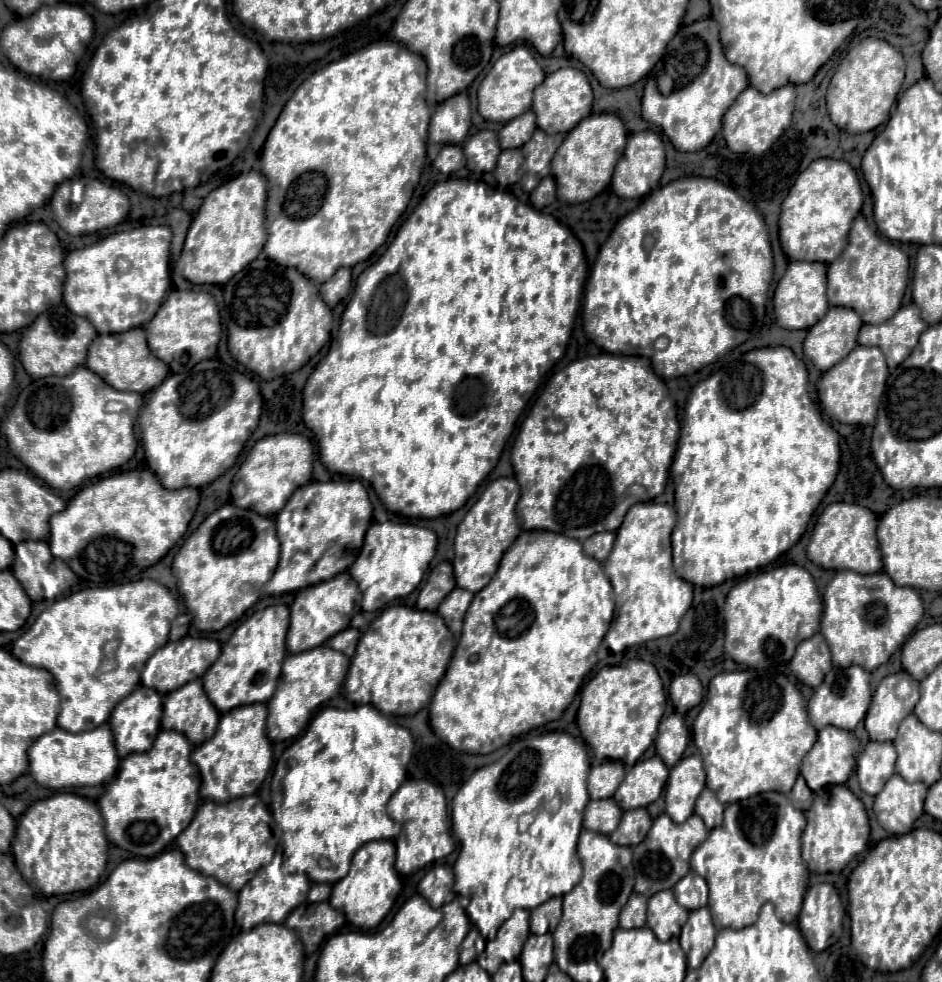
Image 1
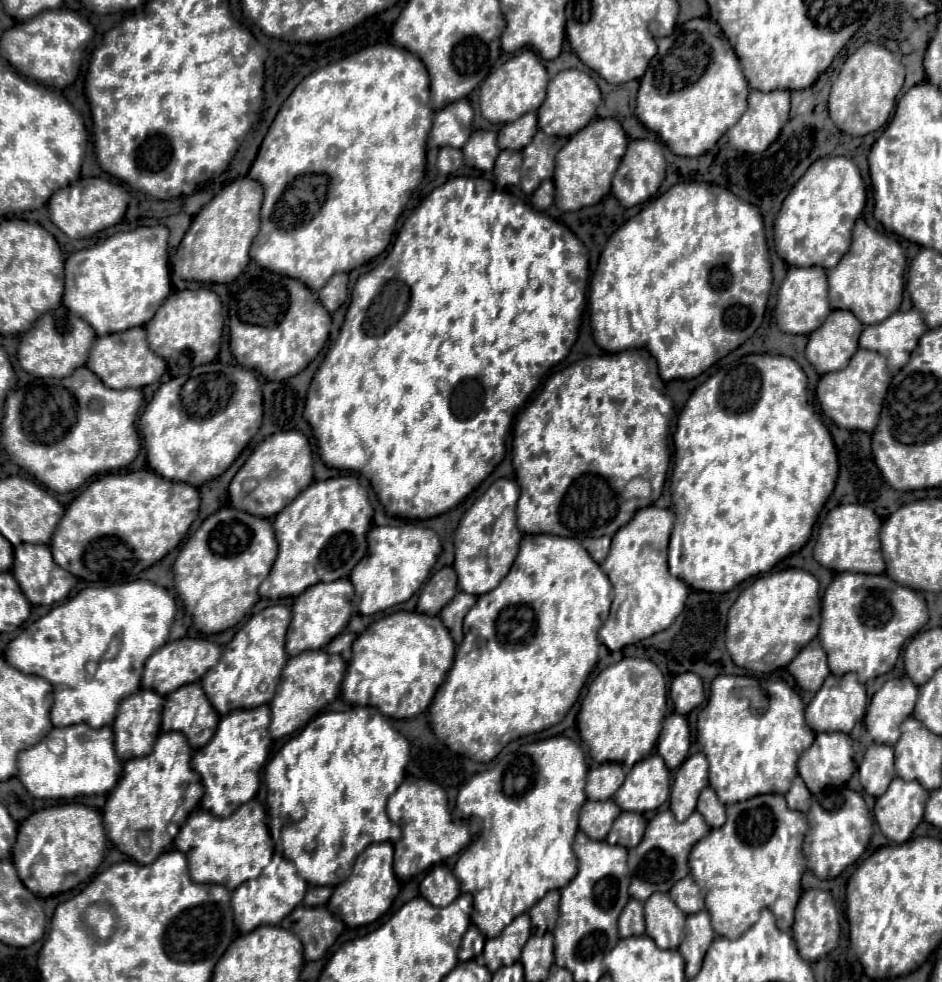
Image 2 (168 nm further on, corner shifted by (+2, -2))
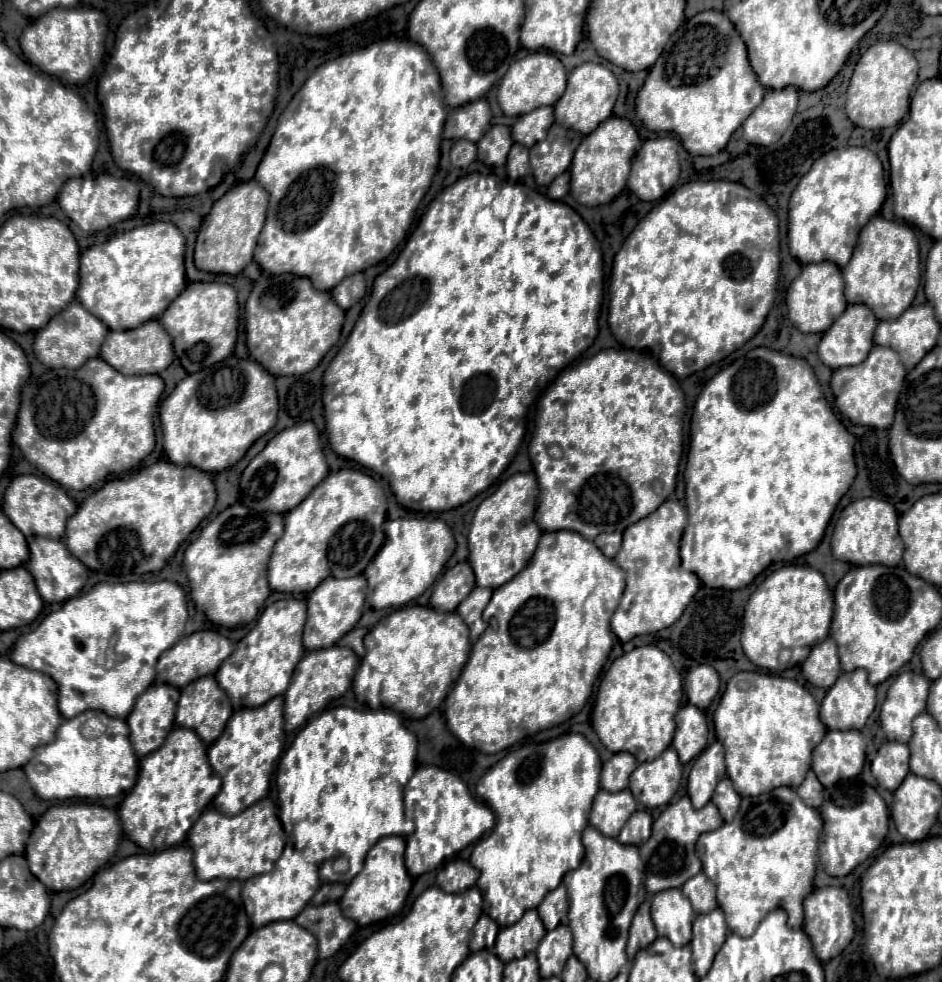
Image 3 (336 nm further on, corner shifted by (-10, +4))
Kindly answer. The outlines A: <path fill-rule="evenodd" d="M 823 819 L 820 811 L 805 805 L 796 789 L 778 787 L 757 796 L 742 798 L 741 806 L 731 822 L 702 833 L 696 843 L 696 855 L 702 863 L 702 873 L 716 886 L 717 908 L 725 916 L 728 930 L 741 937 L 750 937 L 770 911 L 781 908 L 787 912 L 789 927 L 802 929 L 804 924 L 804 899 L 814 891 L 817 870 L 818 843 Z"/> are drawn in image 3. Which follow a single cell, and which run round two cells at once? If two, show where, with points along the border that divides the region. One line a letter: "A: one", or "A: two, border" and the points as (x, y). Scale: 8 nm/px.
A: one

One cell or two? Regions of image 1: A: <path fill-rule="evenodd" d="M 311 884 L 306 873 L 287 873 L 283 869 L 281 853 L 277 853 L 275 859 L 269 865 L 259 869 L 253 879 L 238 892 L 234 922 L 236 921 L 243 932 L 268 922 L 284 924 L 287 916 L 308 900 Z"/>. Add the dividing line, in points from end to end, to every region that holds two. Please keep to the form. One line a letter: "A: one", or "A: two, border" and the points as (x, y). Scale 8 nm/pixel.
A: one

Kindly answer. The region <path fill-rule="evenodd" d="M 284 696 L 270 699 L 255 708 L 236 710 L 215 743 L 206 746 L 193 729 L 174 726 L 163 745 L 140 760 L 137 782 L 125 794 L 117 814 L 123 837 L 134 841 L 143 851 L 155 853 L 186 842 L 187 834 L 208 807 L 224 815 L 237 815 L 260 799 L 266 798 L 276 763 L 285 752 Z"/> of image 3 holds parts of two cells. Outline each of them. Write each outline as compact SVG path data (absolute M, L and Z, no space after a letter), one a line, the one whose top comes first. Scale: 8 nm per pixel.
M283 695L270 699L260 707L233 712L222 735L207 749L209 764L222 781L221 790L211 807L224 815L233 816L266 798L276 763L285 752L285 736Z
M175 725L163 745L140 760L137 782L117 810L123 837L150 853L186 842L193 824L221 790L221 777L211 768L207 749L193 729Z

